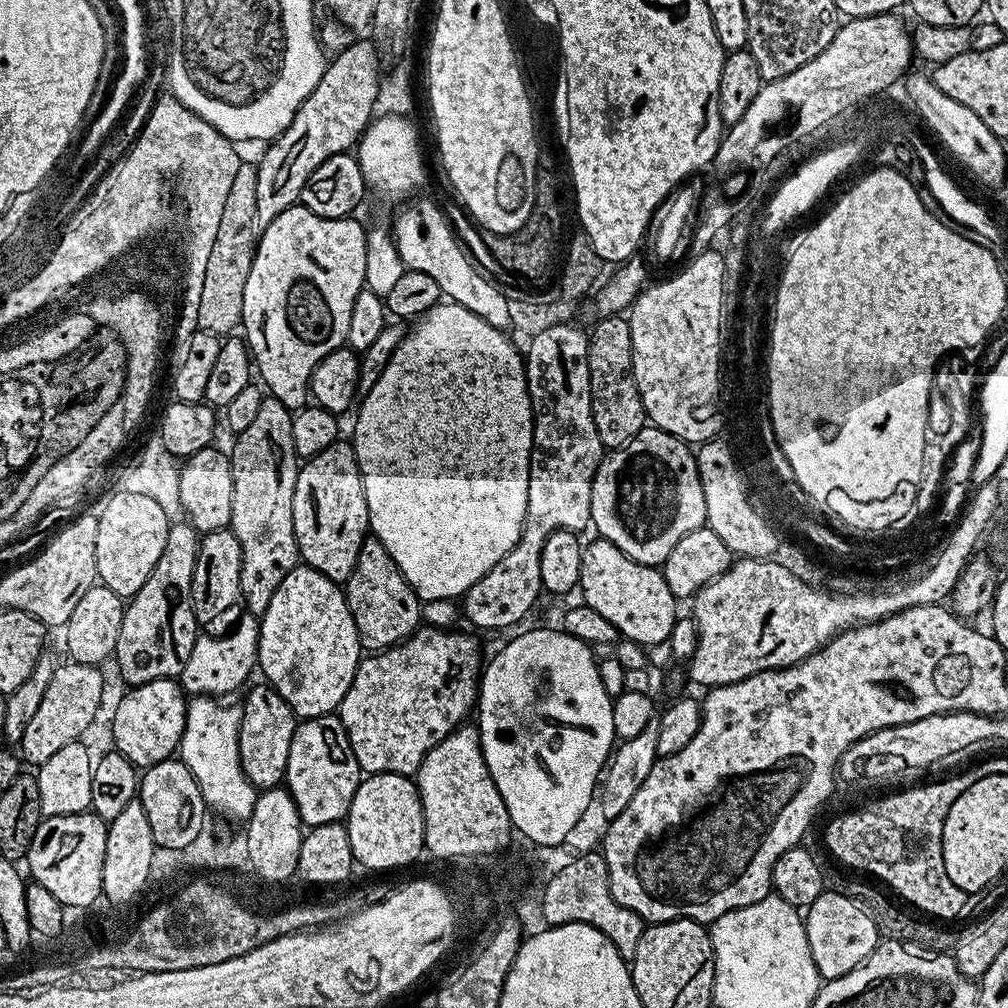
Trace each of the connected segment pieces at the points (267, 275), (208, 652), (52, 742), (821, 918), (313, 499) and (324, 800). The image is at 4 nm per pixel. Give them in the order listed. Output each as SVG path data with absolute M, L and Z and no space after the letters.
M297 202L292 207L282 210L282 214L278 214L278 218L263 225L262 231L264 233L259 233L258 243L255 245L255 256L250 266L249 277L246 278L245 293L242 294L242 331L245 332L243 335L246 337L255 371L258 376L261 376L259 379L262 381L263 387L270 393L271 399L282 402L282 406L286 406L290 410L299 410L309 403L312 375L318 362L322 362L322 358L326 358L326 354L330 354L347 341L350 330L350 310L354 310L354 298L360 293L361 288L365 287L364 275L366 274L366 250L368 249L366 228L363 228L356 218L343 220L322 218Z
M247 614L241 616L236 629L229 636L197 635L194 650L190 650L190 658L178 677L185 693L192 696L224 698L227 697L227 692L236 692L240 687L243 689L249 683L248 675L251 672L255 673L258 668L256 655L258 654L260 621L257 617Z
M61 663L50 678L50 686L46 686L46 694L42 694L42 703L26 725L26 734L22 734L18 748L23 759L29 760L33 766L45 764L53 754L58 754L62 746L80 739L80 735L94 718L101 699L103 674L94 664Z
M825 890L806 909L804 916L804 929L810 942L810 954L814 958L814 966L820 979L824 982L842 978L842 974L850 974L850 970L858 967L882 939L880 931L876 928L876 919L871 912L851 896L840 892Z
M338 438L330 446L326 446L326 450L316 456L307 457L299 465L294 486L292 517L300 560L307 567L326 574L326 578L346 582L354 570L354 562L358 562L358 550L362 550L362 542L370 534L364 478L360 475L360 467L356 461L356 449L347 439Z
M339 715L316 716L297 723L294 742L290 742L290 762L286 766L284 784L296 804L301 825L317 828L343 821L361 779L360 767Z

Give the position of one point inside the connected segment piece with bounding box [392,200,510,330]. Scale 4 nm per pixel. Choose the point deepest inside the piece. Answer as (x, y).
(422, 231)

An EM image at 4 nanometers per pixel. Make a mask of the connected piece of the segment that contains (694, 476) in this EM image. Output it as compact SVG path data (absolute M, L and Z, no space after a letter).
M645 426L629 444L609 451L601 459L590 490L590 514L591 527L596 528L595 535L599 539L610 541L640 564L663 565L670 550L678 546L678 538L686 538L690 530L698 530L706 524L706 494L702 494L695 451L666 430Z

